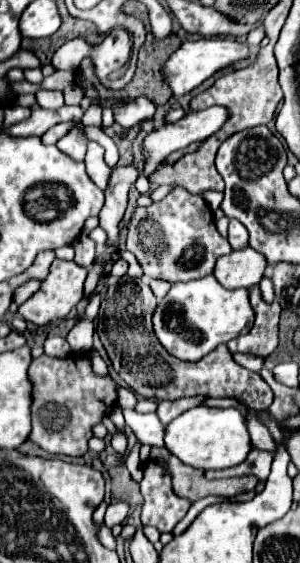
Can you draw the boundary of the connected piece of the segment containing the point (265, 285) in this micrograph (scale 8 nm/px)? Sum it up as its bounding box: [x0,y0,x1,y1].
[259,277,275,303]

